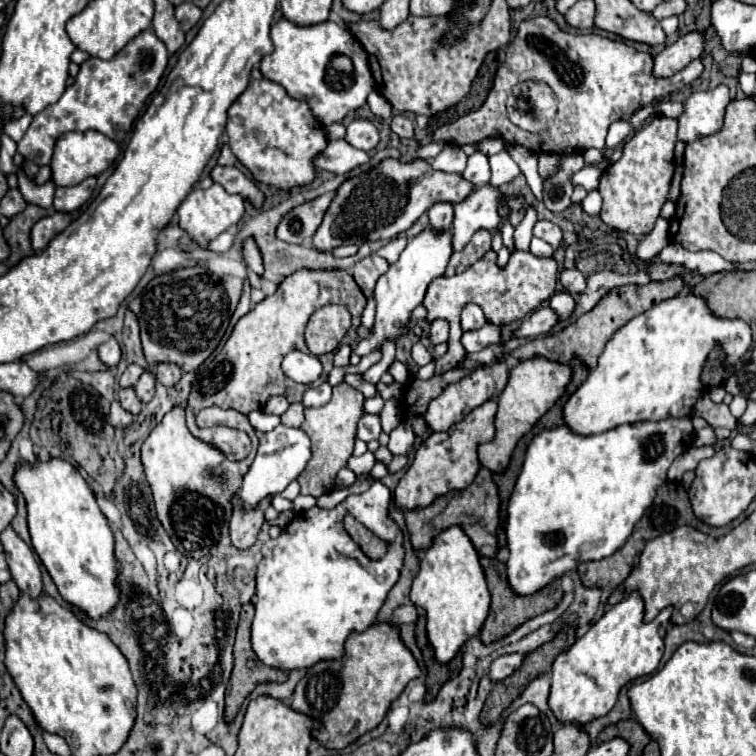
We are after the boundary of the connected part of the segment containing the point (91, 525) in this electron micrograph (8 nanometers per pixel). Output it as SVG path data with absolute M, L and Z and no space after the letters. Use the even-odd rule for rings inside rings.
M50 457L48 461L36 459L34 463L20 463L12 475L18 491L24 495L26 511L28 511L28 531L32 539L32 547L38 553L40 561L48 569L52 581L56 583L60 595L86 611L90 617L98 619L106 615L118 601L118 561L114 557L114 539L112 531L106 523L106 517L102 515L100 507L96 505L94 493L84 481L84 477L76 471L74 465L64 461L62 457Z

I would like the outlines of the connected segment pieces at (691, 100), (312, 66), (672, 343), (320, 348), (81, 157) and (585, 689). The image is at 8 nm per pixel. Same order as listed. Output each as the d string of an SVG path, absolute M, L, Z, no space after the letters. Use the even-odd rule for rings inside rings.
M718 85L704 93L692 93L684 103L684 113L678 119L678 139L692 143L700 137L718 133L724 125L724 111L728 103L730 93L724 85Z
M280 19L270 29L270 39L274 43L274 51L266 55L260 63L262 77L282 85L290 97L308 101L316 119L326 127L342 121L348 111L362 107L366 103L368 93L374 89L374 79L368 67L368 53L346 27L340 27L334 21L302 27L294 25L288 19ZM334 55L348 55L352 59L354 71L344 79L344 85L326 85L328 61Z
M688 291L680 293L674 299L662 301L648 309L646 313L628 321L622 329L618 329L608 341L604 353L598 357L598 365L588 373L586 381L578 387L578 391L564 405L564 423L572 433L578 435L596 435L610 431L624 423L638 421L662 421L662 417L690 417L696 399L704 391L700 381L700 373L708 355L714 347L720 347L724 353L722 367L732 369L736 361L750 349L750 325L744 321L730 321L714 317L702 297L696 297Z
M326 305L310 317L306 327L306 345L314 355L330 353L338 349L348 329L350 329L348 309L342 305Z
M84 131L84 133L64 133L56 147L54 147L54 157L52 157L52 181L56 185L78 185L80 181L84 181L86 177L92 175L100 175L102 171L106 171L114 159L118 157L120 147L116 141L112 141L110 137L98 133L98 131Z
M630 593L624 601L610 607L602 615L602 619L596 621L588 629L588 633L584 637L576 639L568 651L564 651L556 657L556 661L552 665L552 687L550 687L550 697L548 697L548 705L554 713L554 717L560 723L572 723L572 725L586 725L598 717L604 717L616 705L618 693L626 683L630 683L638 677L650 675L658 667L662 653L664 653L664 633L668 629L670 615L672 615L672 609L664 609L652 623L644 623L642 621L644 603L638 593Z

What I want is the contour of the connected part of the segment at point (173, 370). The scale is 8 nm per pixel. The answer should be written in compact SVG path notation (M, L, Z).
M158 363L156 365L156 381L162 383L164 387L172 387L180 381L182 377L182 371L178 365L174 363Z

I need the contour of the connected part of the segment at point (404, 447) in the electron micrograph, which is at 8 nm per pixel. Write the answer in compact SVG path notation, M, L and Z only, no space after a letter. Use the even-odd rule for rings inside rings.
M400 423L392 433L388 441L388 449L392 455L404 455L414 443L414 431L408 423Z

